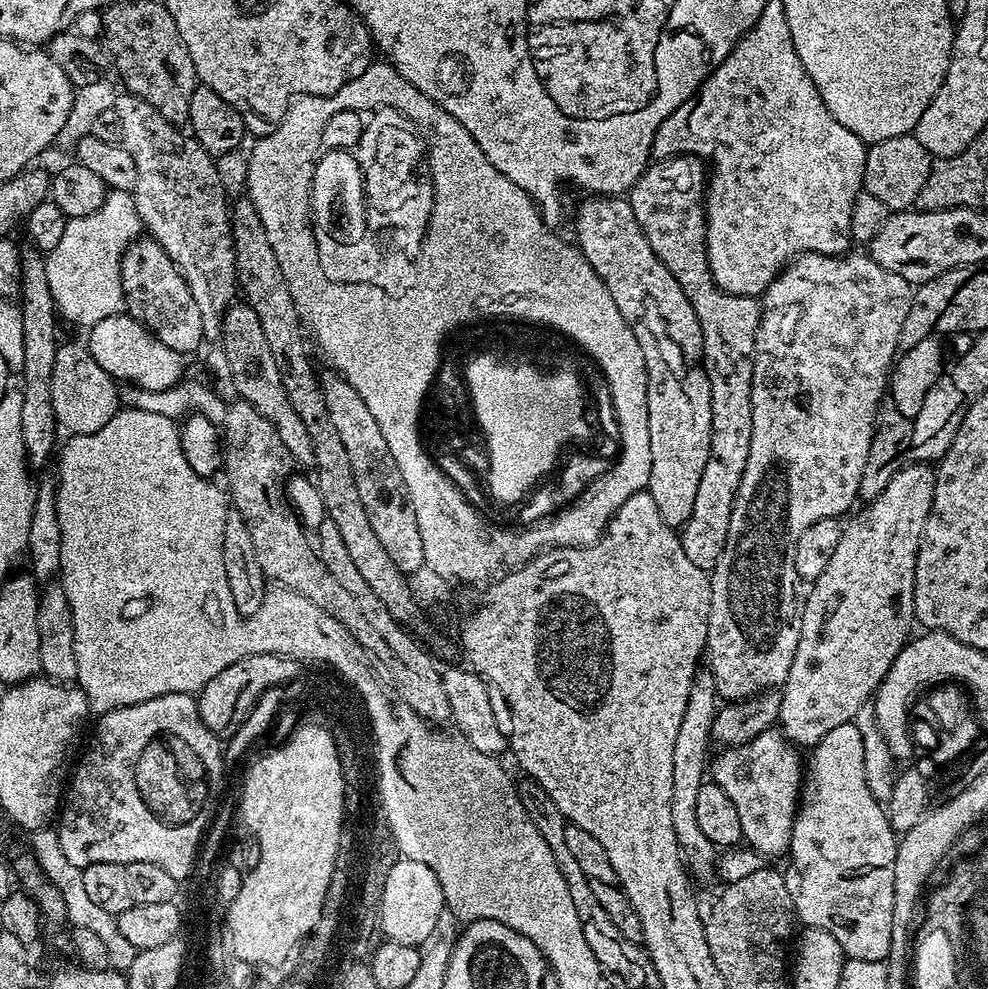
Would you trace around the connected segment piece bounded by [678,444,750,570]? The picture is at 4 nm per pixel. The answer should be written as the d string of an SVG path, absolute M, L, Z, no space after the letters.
M732 444L734 452L710 452L706 466L702 470L702 480L698 482L697 493L694 494L693 508L689 518L679 529L682 550L686 550L686 558L694 562L694 566L705 570L716 567L718 558L722 558L722 550L726 546L726 534L730 530L730 514L736 501L736 491L740 488L742 474L746 470L746 458L750 454L750 446Z

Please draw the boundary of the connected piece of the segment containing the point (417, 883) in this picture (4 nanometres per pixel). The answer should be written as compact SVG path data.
M400 858L386 874L382 893L384 902L379 927L384 928L383 935L387 939L415 948L427 945L437 935L436 927L440 924L440 915L445 915L446 905L442 886L430 866Z

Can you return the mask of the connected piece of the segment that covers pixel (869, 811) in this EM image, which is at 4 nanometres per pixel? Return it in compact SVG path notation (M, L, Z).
M849 722L842 726L834 726L830 734L822 737L811 749L812 757L807 757L806 767L802 772L802 791L796 810L796 821L792 823L792 847L788 868L784 872L786 890L792 899L792 910L797 921L801 920L801 925L818 930L828 931L837 939L839 946L844 951L845 957L850 960L865 960L874 962L875 960L887 961L893 951L892 939L892 913L894 912L894 858L896 857L896 845L898 843L897 833L892 830L892 822L886 811L885 805L870 794L870 786L866 782L866 756L867 751L863 744L862 734L859 732L855 722Z

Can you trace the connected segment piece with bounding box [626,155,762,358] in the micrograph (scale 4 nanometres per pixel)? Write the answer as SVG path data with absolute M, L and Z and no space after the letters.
M687 155L674 156L670 160L656 160L649 163L645 167L643 173L637 178L636 183L632 185L630 191L627 193L626 199L628 205L634 210L634 218L638 218L638 226L642 230L642 234L646 234L646 242L650 242L650 250L654 250L654 254L662 262L662 266L666 266L666 270L670 270L670 274L674 276L674 282L678 282L678 286L682 286L684 292L692 292L689 300L694 300L694 310L698 310L698 322L702 330L702 338L720 338L720 342L726 342L726 346L722 346L722 352L726 352L724 348L730 348L730 358L736 356L736 352L744 352L753 357L756 355L756 332L760 328L760 317L762 315L762 304L755 296L735 296L729 292L723 292L717 288L716 283L712 280L712 272L708 269L708 246L704 243L704 230L706 227L706 217L704 214L704 207L702 205L706 196L706 170L697 159L689 158Z

